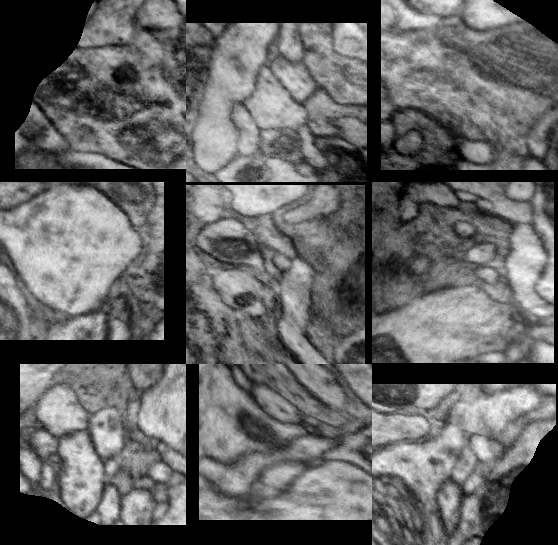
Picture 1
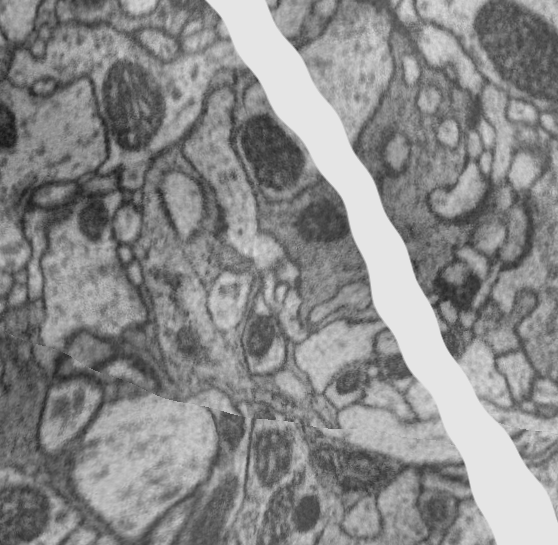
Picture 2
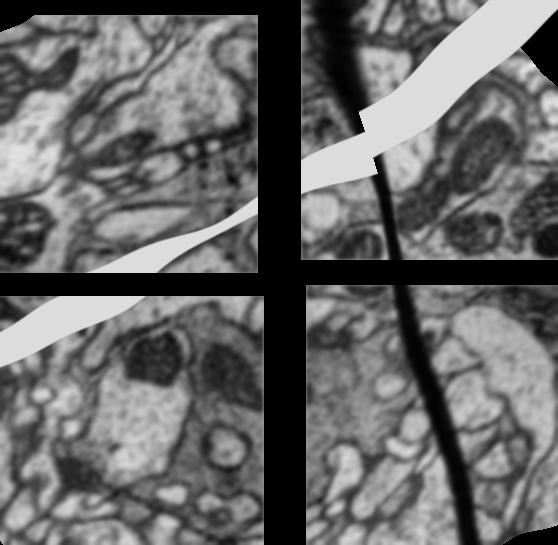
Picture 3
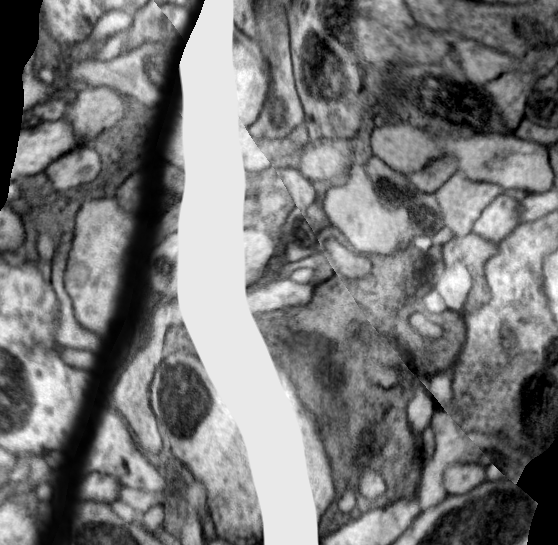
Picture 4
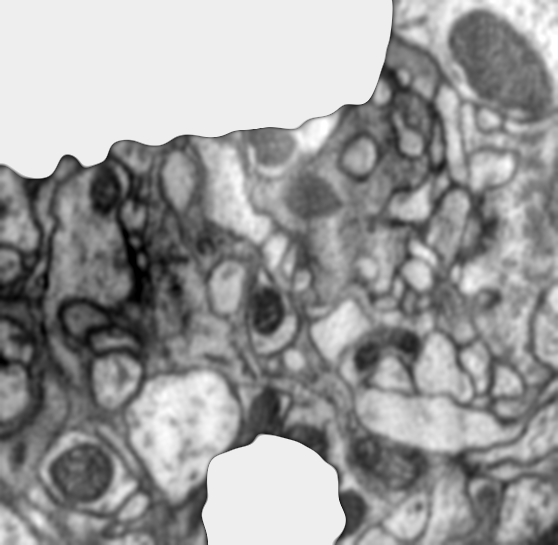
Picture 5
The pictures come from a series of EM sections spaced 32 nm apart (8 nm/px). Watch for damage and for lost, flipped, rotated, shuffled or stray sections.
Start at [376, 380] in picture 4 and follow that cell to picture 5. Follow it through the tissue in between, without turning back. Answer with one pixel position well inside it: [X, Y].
[412, 206]

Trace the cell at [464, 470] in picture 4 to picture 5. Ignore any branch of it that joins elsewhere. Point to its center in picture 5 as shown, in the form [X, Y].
[486, 120]

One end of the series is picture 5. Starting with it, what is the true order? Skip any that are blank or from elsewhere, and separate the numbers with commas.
5, 3, 2, 1, 4

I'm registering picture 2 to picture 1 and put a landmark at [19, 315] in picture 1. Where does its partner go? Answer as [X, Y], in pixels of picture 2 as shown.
[45, 496]

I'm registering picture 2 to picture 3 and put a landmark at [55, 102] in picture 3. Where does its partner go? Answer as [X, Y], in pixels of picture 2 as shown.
[6, 177]

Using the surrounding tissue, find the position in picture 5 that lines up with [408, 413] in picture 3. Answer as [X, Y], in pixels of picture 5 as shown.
[401, 272]

